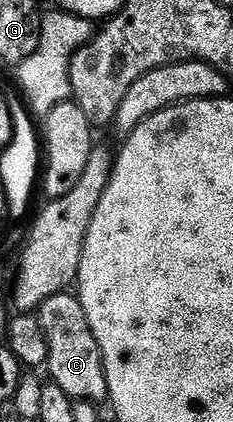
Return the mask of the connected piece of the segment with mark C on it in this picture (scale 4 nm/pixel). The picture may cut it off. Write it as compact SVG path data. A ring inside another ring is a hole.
M71 292L49 296L49 300L39 305L37 317L47 334L49 356L46 369L51 370L50 381L73 400L106 403L108 401L107 377L103 367L103 357L97 348L93 328L89 328L85 308L79 303L78 297Z

